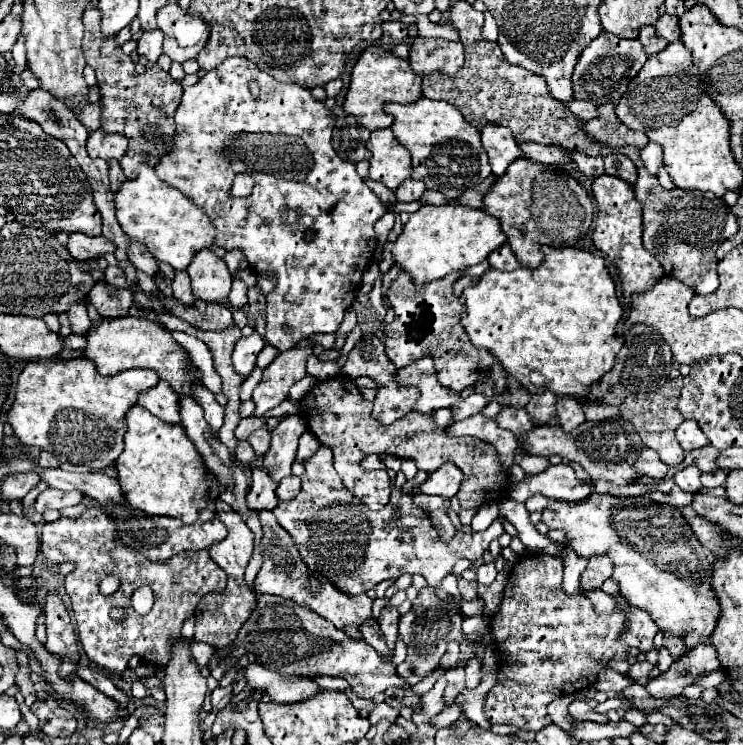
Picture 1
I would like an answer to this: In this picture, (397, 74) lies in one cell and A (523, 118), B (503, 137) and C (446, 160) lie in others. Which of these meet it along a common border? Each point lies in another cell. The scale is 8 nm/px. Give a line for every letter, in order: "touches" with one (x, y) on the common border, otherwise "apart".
A: touches (421, 86)
B: apart
C: touches (396, 102)

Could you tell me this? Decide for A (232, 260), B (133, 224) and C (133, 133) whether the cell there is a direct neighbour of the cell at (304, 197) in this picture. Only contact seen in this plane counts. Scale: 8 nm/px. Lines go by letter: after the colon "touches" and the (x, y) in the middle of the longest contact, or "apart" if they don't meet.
A: touches (242, 254)
B: touches (189, 199)
C: touches (175, 127)

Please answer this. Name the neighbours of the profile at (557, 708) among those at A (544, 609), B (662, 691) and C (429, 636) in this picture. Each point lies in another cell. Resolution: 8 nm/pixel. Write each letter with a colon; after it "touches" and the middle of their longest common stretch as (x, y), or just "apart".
A: touches (553, 700)
B: apart
C: apart

